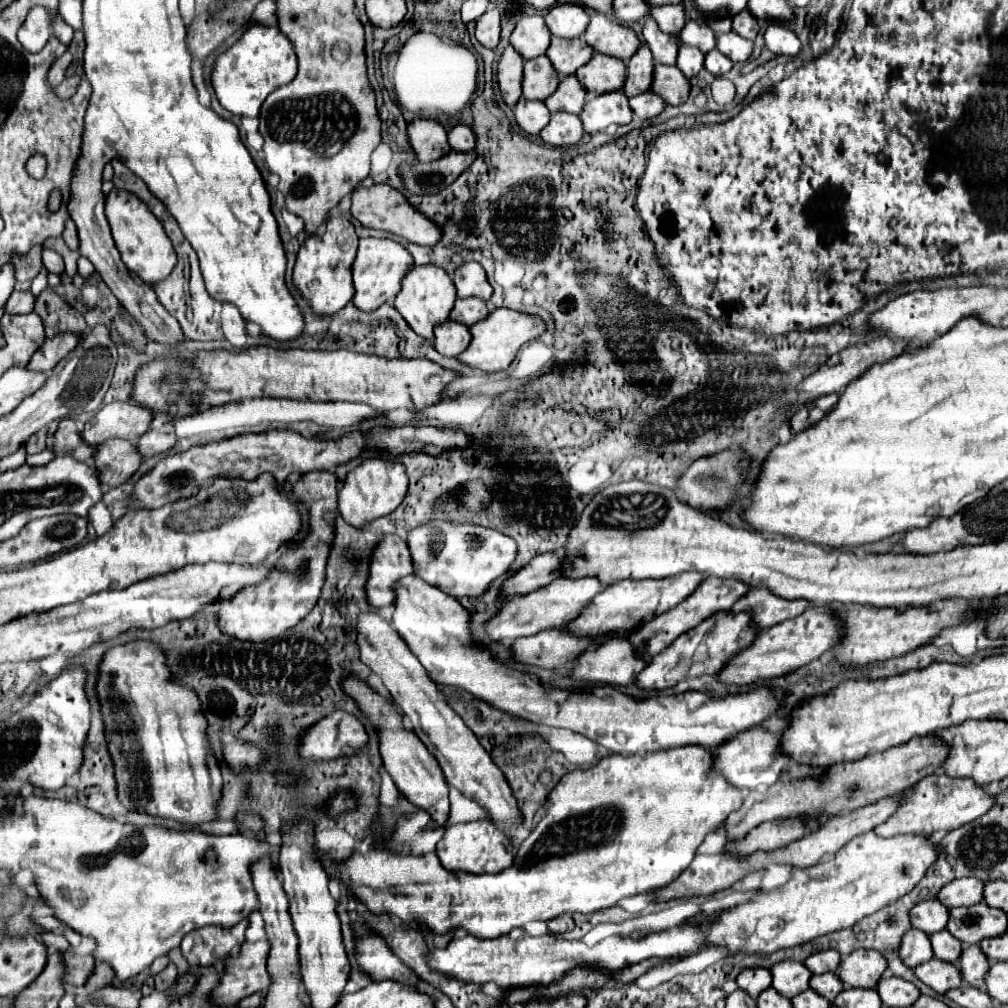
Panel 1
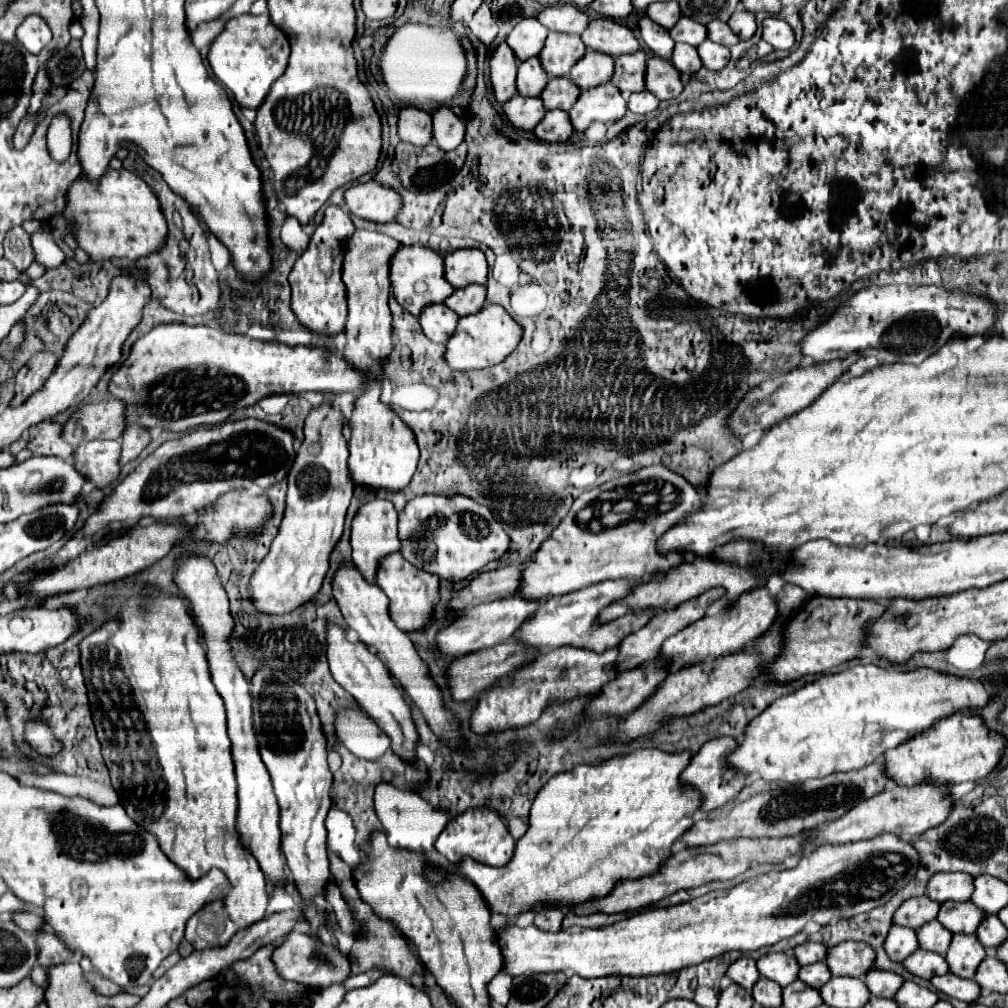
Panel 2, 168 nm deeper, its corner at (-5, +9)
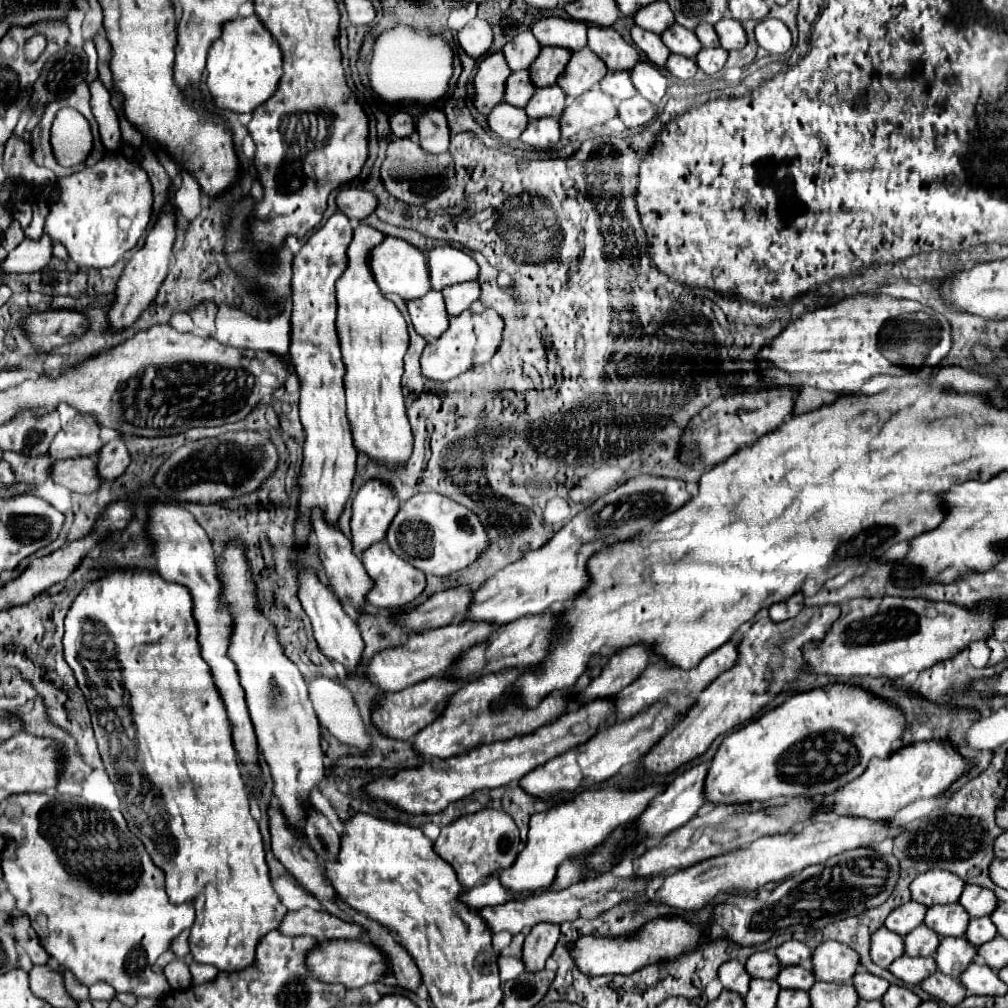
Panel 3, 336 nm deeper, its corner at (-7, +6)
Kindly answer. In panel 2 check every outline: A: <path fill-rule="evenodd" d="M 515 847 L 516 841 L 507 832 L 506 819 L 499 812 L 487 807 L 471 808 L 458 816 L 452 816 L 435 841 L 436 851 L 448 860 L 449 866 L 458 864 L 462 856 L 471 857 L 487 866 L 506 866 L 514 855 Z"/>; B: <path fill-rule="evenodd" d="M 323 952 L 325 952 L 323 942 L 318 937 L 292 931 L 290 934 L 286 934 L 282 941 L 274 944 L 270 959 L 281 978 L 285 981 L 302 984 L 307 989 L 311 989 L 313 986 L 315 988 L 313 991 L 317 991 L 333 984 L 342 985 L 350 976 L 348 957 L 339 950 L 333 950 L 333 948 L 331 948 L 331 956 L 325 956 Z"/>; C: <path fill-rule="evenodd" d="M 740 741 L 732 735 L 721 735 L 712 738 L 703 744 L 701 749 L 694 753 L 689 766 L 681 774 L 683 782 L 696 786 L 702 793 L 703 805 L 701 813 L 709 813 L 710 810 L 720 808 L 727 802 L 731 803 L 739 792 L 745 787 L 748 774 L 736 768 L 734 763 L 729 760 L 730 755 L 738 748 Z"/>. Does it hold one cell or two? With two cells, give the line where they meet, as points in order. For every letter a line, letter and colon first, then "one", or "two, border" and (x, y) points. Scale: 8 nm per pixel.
A: one
B: one
C: one

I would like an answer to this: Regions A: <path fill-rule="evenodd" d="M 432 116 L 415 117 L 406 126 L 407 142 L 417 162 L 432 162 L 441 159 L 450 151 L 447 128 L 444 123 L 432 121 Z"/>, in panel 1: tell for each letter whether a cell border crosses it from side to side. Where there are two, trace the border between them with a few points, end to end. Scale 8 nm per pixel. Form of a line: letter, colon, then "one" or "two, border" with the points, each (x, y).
A: one

